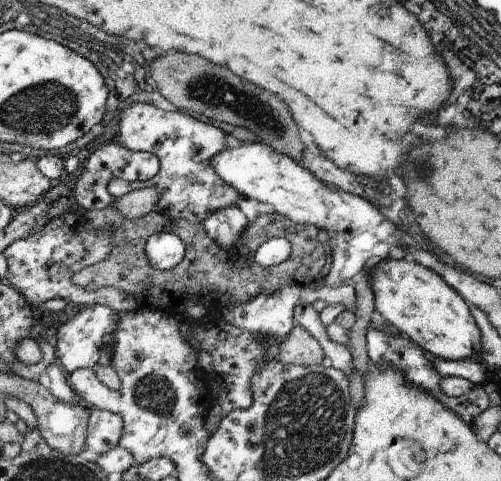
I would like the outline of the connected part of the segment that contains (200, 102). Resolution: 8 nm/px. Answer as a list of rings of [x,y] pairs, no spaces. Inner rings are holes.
[[[168,52],[158,56],[152,66],[152,80],[154,88],[162,94],[166,108],[188,110],[194,114],[204,114],[210,120],[228,122],[232,126],[240,126],[252,132],[252,138],[262,142],[264,146],[272,146],[276,152],[290,156],[292,160],[300,162],[304,152],[304,144],[298,138],[298,130],[292,124],[288,108],[272,94],[256,88],[250,82],[244,82],[228,68],[210,64],[198,56],[182,54],[182,52]]]

